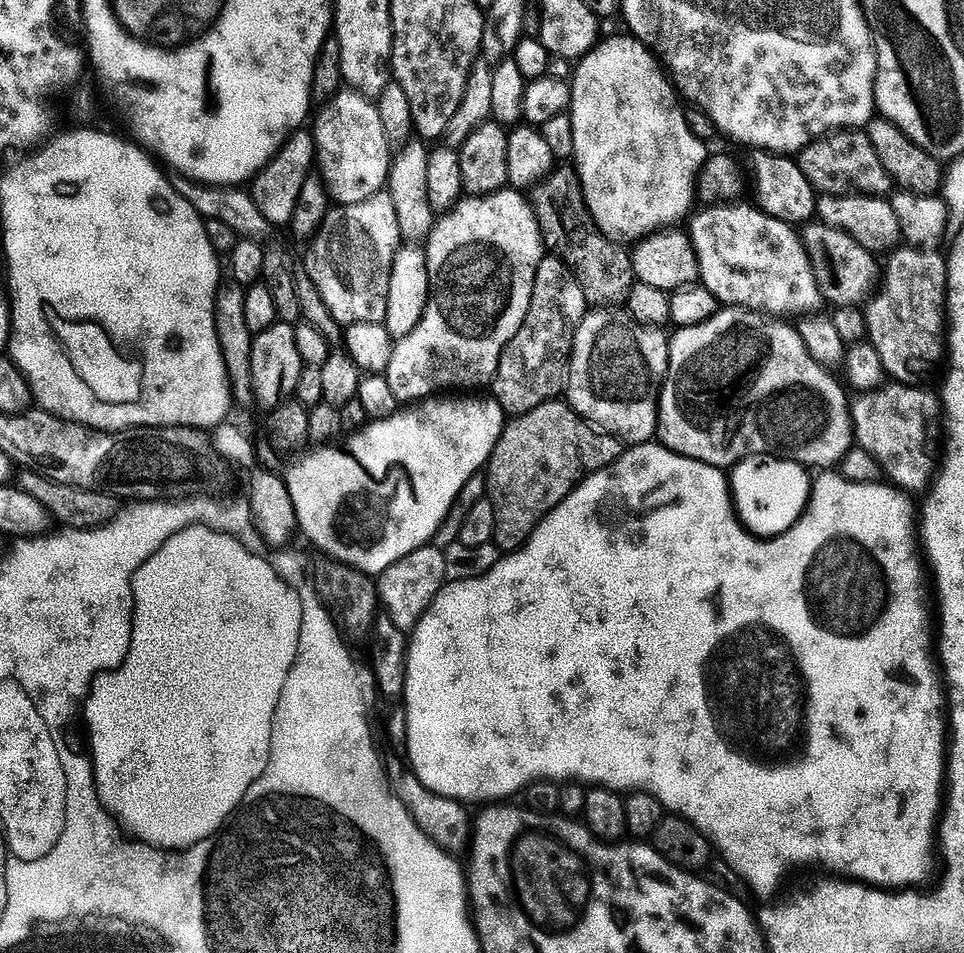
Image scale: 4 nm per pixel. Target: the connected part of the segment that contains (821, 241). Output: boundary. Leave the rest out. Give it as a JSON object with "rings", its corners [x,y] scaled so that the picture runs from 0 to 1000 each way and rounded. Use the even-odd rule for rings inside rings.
{"rings":[[[848,234],[848,239],[838,237],[833,240],[832,251],[842,273],[842,282],[848,285],[846,296],[856,316],[872,319],[880,323],[883,319],[895,320],[906,310],[911,298],[910,270],[899,264],[891,254],[873,239],[860,239],[858,235]],[[855,269],[859,269],[859,281],[855,281]],[[906,301],[906,302],[905,302]]]}

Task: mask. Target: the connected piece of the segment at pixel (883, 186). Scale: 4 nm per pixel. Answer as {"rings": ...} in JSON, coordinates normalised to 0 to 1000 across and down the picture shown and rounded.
{"rings":[[[868,136],[852,143],[841,154],[829,161],[828,171],[836,187],[840,187],[840,191],[846,196],[848,203],[857,206],[887,204],[917,208],[927,197],[925,184],[921,182],[919,174],[915,174],[900,140],[896,136]]]}

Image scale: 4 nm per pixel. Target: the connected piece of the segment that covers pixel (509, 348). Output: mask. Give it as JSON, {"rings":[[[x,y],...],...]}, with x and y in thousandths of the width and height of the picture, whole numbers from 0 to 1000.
{"rings":[[[565,268],[556,284],[554,308],[541,346],[529,355],[519,377],[515,397],[508,404],[509,414],[528,438],[540,437],[568,420],[586,414],[595,355],[611,326],[611,317],[594,278],[584,268]]]}

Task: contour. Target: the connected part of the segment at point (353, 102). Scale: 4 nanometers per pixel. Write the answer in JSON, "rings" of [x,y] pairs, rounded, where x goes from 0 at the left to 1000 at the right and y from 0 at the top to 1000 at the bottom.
{"rings":[[[353,94],[336,110],[337,113],[328,126],[328,134],[326,133],[330,185],[335,189],[341,207],[350,215],[380,212],[380,208],[399,200],[409,167],[409,155],[400,141],[393,112],[370,94]]]}

